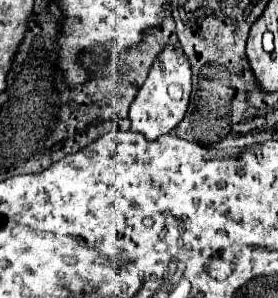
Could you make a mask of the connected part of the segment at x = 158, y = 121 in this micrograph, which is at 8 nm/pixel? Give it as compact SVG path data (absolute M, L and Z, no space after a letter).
M166 44L164 50L154 60L146 82L140 86L134 102L130 104L130 122L132 132L144 134L148 140L156 140L162 134L168 134L182 118L190 100L190 88L192 88L192 70L188 58L184 58L182 52L174 44Z

